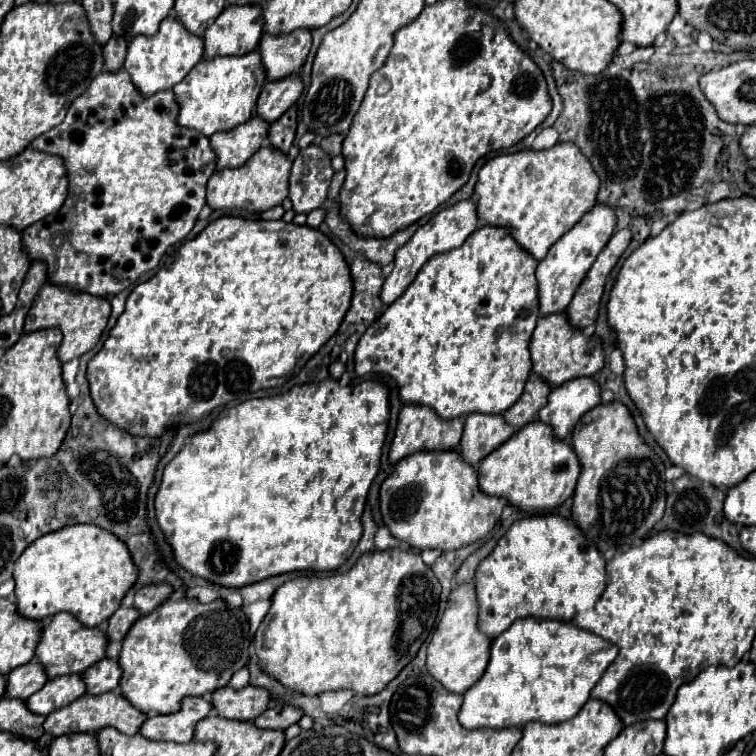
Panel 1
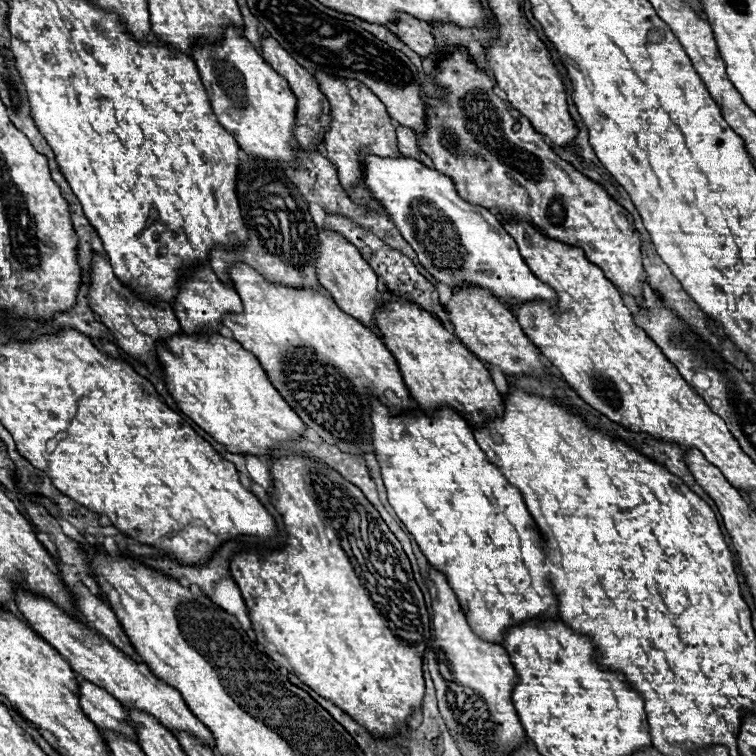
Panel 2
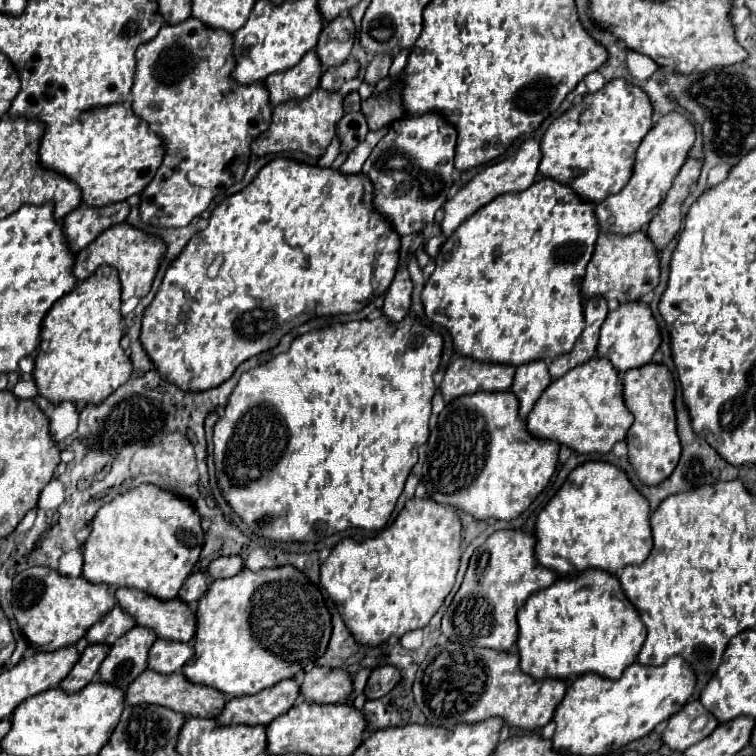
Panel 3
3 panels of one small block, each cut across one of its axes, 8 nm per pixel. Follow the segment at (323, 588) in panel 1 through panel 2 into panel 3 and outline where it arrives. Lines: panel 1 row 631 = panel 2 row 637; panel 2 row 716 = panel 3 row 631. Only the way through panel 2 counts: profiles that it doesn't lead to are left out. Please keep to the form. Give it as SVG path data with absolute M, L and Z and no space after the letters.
M410 498L398 518L370 538L344 538L330 552L320 568L322 586L328 594L336 594L336 602L344 604L344 622L360 644L380 646L390 636L404 636L410 630L424 628L454 586L460 564L462 522L460 512L428 498Z

